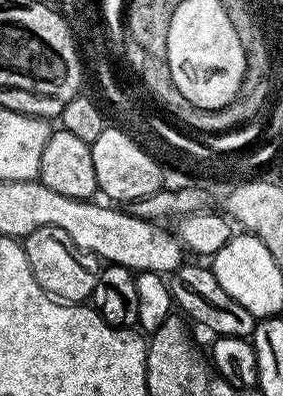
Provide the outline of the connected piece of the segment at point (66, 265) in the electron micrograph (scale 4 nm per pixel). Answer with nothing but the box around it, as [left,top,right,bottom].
[24,227,100,304]

